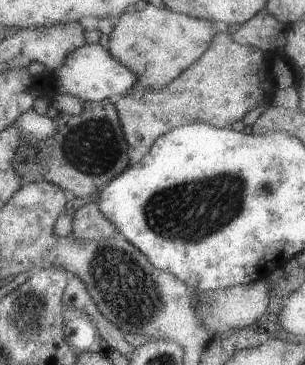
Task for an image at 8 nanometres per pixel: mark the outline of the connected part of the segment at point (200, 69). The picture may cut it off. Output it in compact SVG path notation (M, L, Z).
M219 28L209 40L206 50L181 73L160 90L141 90L121 97L114 103L124 138L130 147L149 147L157 135L182 124L205 122L230 129L251 108L265 102L267 91L273 89L273 74L269 59L260 49L242 46Z

